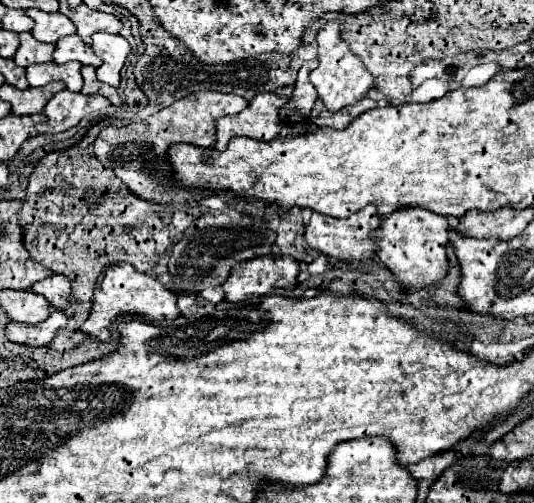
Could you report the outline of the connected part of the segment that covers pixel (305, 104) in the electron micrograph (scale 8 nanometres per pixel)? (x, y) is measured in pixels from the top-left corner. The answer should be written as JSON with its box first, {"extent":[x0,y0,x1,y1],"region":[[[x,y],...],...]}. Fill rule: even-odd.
{"extent":[280,59,318,123],"region":[[[318,59],[306,61],[300,71],[298,71],[298,79],[294,83],[294,93],[288,99],[288,103],[280,109],[280,117],[286,123],[298,123],[302,119],[306,119],[312,111],[312,105],[316,101],[316,89],[312,87],[308,75],[318,67]]]}

